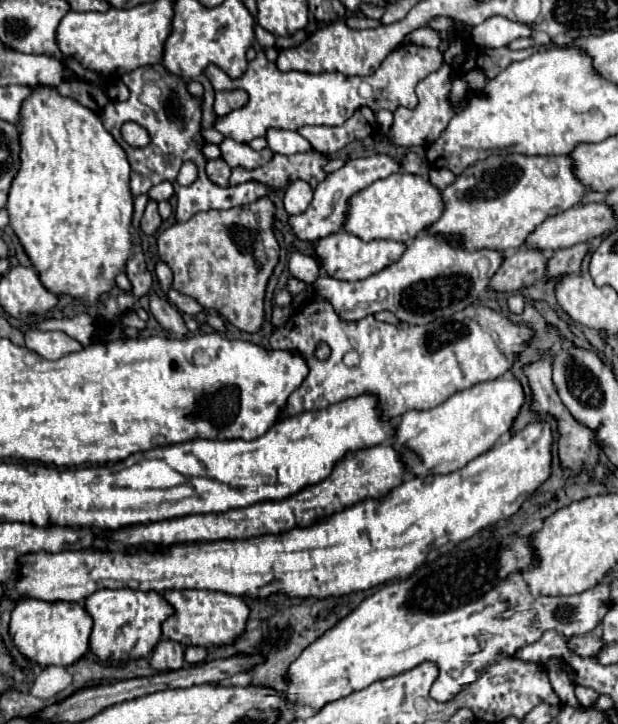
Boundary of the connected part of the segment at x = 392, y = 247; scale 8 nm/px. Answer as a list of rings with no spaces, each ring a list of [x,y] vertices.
[[[335,231],[333,235],[317,241],[315,245],[315,259],[319,263],[319,267],[333,279],[341,279],[341,281],[359,281],[365,279],[373,273],[379,273],[381,269],[385,269],[387,265],[395,263],[405,251],[405,245],[399,241],[385,241],[385,239],[377,239],[377,241],[361,241],[359,237],[347,233],[347,231]]]

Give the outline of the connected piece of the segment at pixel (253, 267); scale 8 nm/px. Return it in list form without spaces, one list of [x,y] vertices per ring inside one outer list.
[[[265,195],[255,203],[233,207],[227,211],[205,211],[193,215],[185,223],[171,225],[157,237],[157,249],[161,261],[165,261],[173,271],[173,289],[193,297],[205,311],[217,311],[227,323],[241,331],[255,333],[263,325],[263,297],[265,285],[279,261],[279,243],[273,235],[275,205]]]

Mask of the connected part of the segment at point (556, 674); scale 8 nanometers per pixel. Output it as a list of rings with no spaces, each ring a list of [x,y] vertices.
[[[551,663],[551,665],[547,667],[547,671],[549,671],[549,681],[553,683],[553,689],[555,689],[555,693],[559,695],[561,703],[569,703],[571,707],[583,707],[583,705],[577,701],[577,697],[575,697],[575,693],[573,693],[573,683],[569,683],[569,677],[565,675],[565,671],[561,671],[555,663]]]

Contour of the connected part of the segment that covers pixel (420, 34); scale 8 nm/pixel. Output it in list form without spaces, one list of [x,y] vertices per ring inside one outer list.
[[[419,27],[417,31],[411,31],[407,37],[405,37],[407,43],[417,43],[417,45],[425,45],[425,47],[439,47],[441,43],[441,37],[437,31],[429,29],[429,27]]]

